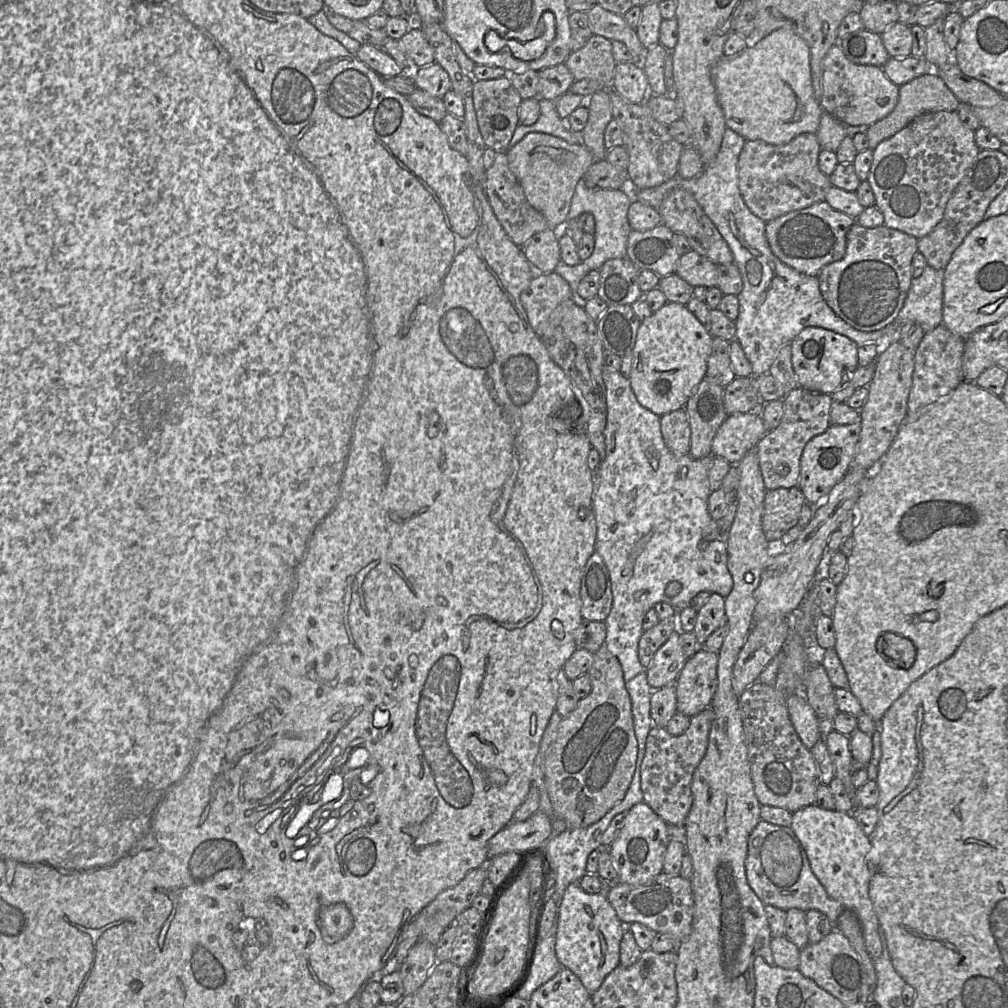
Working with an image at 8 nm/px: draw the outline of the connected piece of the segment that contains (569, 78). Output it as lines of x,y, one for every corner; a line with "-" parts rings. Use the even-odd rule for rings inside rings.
565,63
538,71
538,98
556,101
566,94
575,79

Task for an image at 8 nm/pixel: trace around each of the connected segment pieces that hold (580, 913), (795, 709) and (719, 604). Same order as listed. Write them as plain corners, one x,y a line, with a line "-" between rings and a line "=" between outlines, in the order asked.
571,883
565,889
557,911
555,952
563,967
571,970
591,994
620,965
623,935
622,921
607,897
600,893
587,893
578,883
=
793,694
786,698
790,720
800,740
811,749
822,738
818,727
818,717
802,695
=
712,593
706,604
698,611
694,634
700,646
720,627
725,619
725,598

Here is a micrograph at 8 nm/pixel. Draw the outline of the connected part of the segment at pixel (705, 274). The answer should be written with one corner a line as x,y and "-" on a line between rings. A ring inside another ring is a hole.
695,250
680,256
675,274
692,287
712,288
717,286
717,265

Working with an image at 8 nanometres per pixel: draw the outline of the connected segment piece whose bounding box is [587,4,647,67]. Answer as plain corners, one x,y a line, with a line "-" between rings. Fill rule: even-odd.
596,4
587,12
587,16
593,34
625,44
633,55
633,63
642,67
647,48
641,44
636,30
628,25
622,15
607,11

